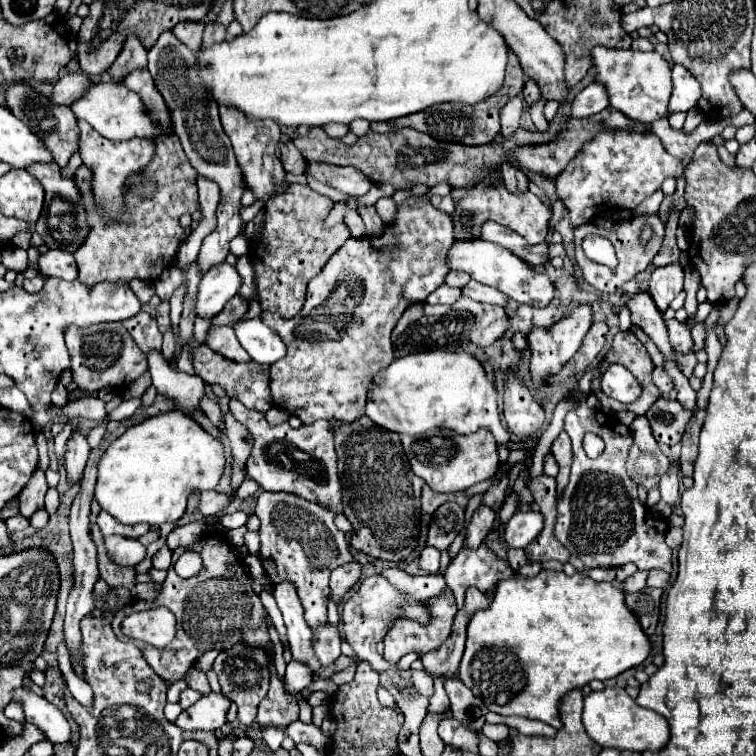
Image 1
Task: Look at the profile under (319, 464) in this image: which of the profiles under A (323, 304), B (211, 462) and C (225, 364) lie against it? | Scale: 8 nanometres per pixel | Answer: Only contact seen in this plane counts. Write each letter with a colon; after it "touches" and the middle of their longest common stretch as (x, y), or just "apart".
A: touches (320, 419)
B: apart
C: touches (248, 407)

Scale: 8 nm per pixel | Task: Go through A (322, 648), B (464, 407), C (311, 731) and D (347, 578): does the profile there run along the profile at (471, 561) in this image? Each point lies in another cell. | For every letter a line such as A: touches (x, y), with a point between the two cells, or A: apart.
A: apart
B: apart
C: apart
D: apart

